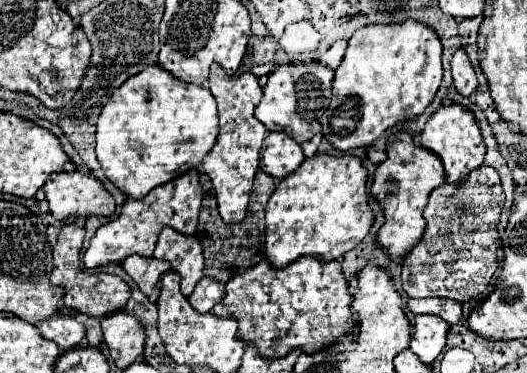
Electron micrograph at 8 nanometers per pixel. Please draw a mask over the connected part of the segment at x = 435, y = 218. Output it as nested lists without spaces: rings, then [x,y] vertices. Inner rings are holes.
[[[479,166],[465,178],[465,182],[449,184],[443,182],[437,186],[429,202],[425,206],[425,220],[427,228],[419,240],[419,244],[413,246],[413,250],[403,258],[403,292],[411,298],[429,298],[429,296],[441,296],[441,298],[453,298],[457,302],[467,302],[477,298],[485,292],[485,288],[491,282],[493,272],[497,270],[497,224],[503,210],[505,194],[501,190],[501,180],[495,168],[491,166]]]

